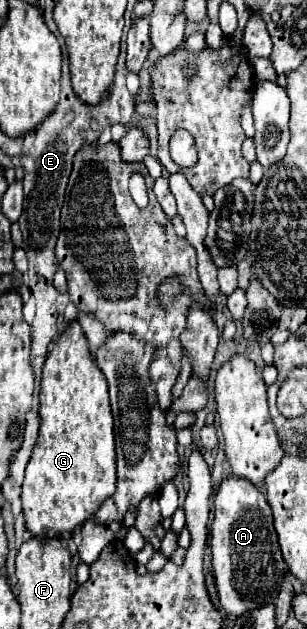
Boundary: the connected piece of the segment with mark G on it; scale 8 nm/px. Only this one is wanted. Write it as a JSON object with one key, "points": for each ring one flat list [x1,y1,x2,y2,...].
{"points":[[72,322,58,338,48,354,42,370,40,390,40,434,26,466,26,478,22,484,22,506,26,528,34,538,60,538,74,532,88,518,96,514,102,500,108,500,116,492,116,442,114,420,108,402,108,384,102,370,90,356,86,336,78,322]]}

